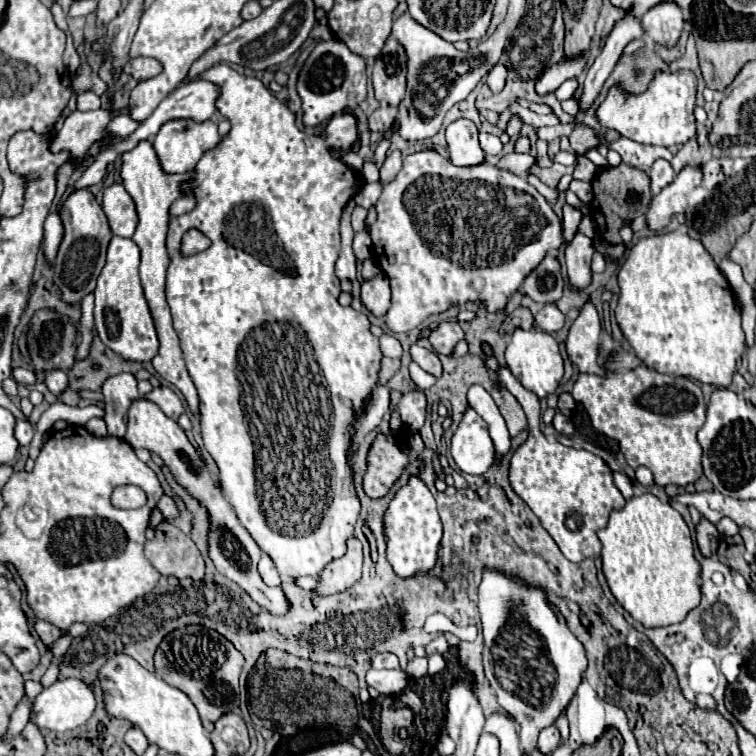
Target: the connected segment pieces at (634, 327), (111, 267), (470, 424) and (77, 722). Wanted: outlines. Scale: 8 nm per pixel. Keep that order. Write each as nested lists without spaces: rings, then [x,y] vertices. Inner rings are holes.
[[[682,229],[664,235],[642,237],[630,251],[618,273],[620,299],[616,321],[630,341],[636,355],[654,371],[666,375],[682,375],[700,383],[728,387],[736,371],[736,361],[746,349],[744,331],[740,327],[740,311],[734,305],[732,289],[704,245],[690,239]]]
[[[114,237],[108,245],[106,265],[94,289],[96,295],[94,321],[102,343],[108,345],[112,351],[116,351],[120,357],[130,361],[152,361],[152,357],[158,353],[158,337],[140,285],[138,265],[140,265],[140,249],[136,247],[136,243],[132,239]]]
[[[466,407],[452,437],[452,457],[468,475],[482,475],[494,463],[496,453],[488,435],[488,423],[472,407]]]
[[[62,679],[46,687],[34,701],[32,721],[40,729],[70,731],[84,725],[96,709],[96,697],[82,679]]]

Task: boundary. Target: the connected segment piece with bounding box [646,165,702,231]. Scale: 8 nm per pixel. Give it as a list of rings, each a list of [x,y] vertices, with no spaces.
[[[686,165],[668,187],[664,187],[650,203],[650,209],[646,213],[646,223],[652,231],[658,231],[668,225],[670,217],[684,211],[688,197],[694,187],[698,187],[702,181],[700,167]]]

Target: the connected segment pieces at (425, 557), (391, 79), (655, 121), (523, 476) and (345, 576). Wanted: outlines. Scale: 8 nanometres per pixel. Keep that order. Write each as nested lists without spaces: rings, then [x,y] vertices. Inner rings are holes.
[[[410,477],[410,481],[390,501],[384,527],[388,541],[388,561],[394,567],[396,575],[410,577],[414,573],[426,573],[436,565],[436,551],[442,537],[442,523],[432,493],[418,477]]]
[[[390,37],[376,57],[372,83],[376,99],[384,105],[398,105],[406,93],[406,53],[402,45]]]
[[[690,69],[676,73],[656,71],[654,81],[642,93],[628,93],[620,85],[608,89],[606,99],[596,107],[596,119],[604,129],[614,129],[622,137],[650,145],[682,145],[696,135],[694,101],[696,101],[696,75]]]
[[[500,367],[500,381],[504,387],[518,399],[526,417],[528,417],[528,439],[514,451],[510,459],[510,485],[520,499],[534,511],[540,519],[542,527],[550,533],[554,543],[560,547],[562,555],[572,561],[580,563],[584,559],[600,557],[602,543],[596,537],[600,529],[606,527],[608,515],[614,509],[622,509],[626,505],[624,497],[612,483],[610,467],[596,455],[584,449],[564,447],[562,443],[550,443],[540,433],[540,401],[534,393],[526,391],[514,375]]]
[[[356,537],[348,539],[348,551],[342,559],[330,561],[320,573],[320,585],[316,591],[320,595],[330,595],[352,587],[360,579],[362,569],[362,543]]]

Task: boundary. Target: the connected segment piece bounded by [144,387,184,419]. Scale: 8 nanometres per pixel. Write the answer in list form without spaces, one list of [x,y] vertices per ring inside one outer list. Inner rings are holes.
[[[156,387],[152,393],[148,393],[144,397],[154,401],[170,419],[178,419],[184,413],[184,405],[182,405],[180,397],[168,387]]]

